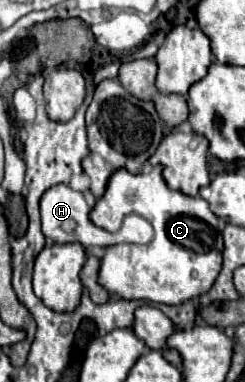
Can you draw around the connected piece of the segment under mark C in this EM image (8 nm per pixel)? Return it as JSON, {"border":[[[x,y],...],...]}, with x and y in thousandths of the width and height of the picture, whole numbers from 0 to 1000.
{"border":[[[657,432],[567,458],[486,442],[453,458],[429,510],[371,547],[371,579],[469,610],[502,568],[535,558],[600,573],[633,599],[633,620],[600,641],[478,636],[437,647],[412,678],[404,746],[510,788],[584,783],[673,798],[739,798],[837,772],[910,699],[910,615],[845,526],[690,495],[657,463]]]}

